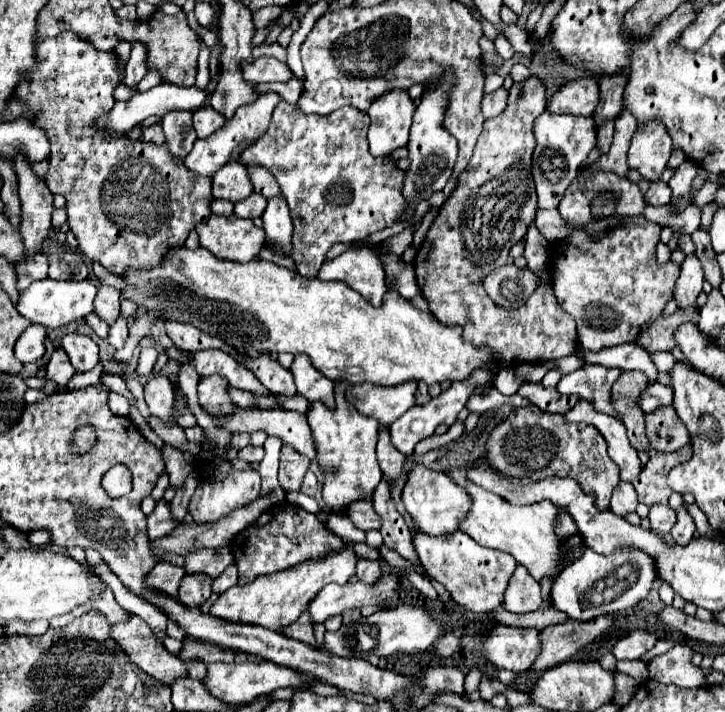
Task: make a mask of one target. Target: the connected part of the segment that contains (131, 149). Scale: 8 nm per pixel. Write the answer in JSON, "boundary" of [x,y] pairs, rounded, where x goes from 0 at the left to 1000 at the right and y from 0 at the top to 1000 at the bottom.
{"boundary":[[[84,45],[81,51],[57,59],[51,65],[54,90],[43,101],[40,112],[26,118],[21,135],[26,135],[40,154],[51,154],[51,160],[40,169],[46,177],[57,180],[70,199],[70,236],[62,256],[73,272],[87,272],[92,278],[92,312],[106,331],[109,351],[123,365],[139,368],[156,385],[170,385],[178,374],[217,374],[230,348],[255,343],[261,323],[266,323],[272,312],[283,312],[291,303],[291,250],[263,242],[252,225],[244,228],[230,213],[230,202],[181,197],[175,188],[148,185],[134,177],[137,166],[148,163],[148,157],[159,149],[156,126],[172,110],[161,73],[142,73],[123,56],[103,51],[103,45]]]}

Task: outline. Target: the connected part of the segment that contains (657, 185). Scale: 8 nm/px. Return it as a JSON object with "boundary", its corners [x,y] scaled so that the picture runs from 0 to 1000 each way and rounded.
{"boundary":[[[898,256],[895,267],[890,270],[890,284],[892,287],[920,287],[926,284],[926,264],[920,256]]]}

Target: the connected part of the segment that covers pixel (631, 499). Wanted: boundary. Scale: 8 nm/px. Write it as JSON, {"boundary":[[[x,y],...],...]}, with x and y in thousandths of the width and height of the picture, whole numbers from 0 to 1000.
{"boundary":[[[854,677],[848,691],[846,691],[846,699],[843,699],[843,716],[848,722],[868,722],[868,719],[876,719],[879,713],[879,691],[873,685],[870,677]]]}

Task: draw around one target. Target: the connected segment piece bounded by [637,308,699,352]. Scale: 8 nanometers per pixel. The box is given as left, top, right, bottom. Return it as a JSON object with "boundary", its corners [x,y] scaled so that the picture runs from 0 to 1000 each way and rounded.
{"boundary":[[[950,433],[950,435],[934,435],[928,444],[923,444],[920,449],[912,449],[912,452],[903,452],[898,455],[887,469],[879,472],[879,480],[892,489],[895,494],[906,494],[906,492],[926,492],[931,486],[931,478],[928,478],[928,466],[931,461],[939,455],[939,452],[961,452],[964,441]]]}

